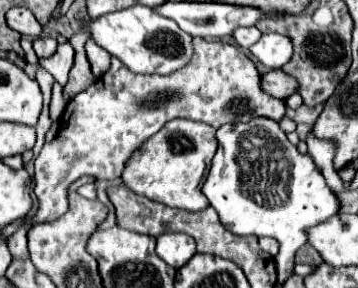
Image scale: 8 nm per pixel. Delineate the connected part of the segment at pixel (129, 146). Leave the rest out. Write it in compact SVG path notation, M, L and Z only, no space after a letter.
M194 37L194 51L198 51L198 59L194 57L186 67L166 77L132 73L130 69L126 69L126 65L122 65L122 61L116 61L116 57L112 57L110 69L68 103L54 141L46 143L34 161L36 165L34 193L38 197L40 207L32 223L54 221L60 215L64 215L68 209L68 187L76 179L84 175L94 175L96 179L120 177L126 165L126 159L130 159L130 155L136 149L140 149L142 143L148 141L148 137L156 135L168 121L176 117L204 121L216 129L224 123L248 121L254 115L264 115L274 121L280 121L284 117L284 111L286 111L284 101L274 99L260 89L260 73L256 65L238 47L222 43L222 41L204 41L202 37Z

